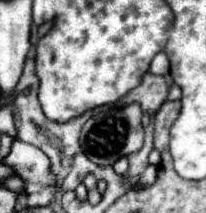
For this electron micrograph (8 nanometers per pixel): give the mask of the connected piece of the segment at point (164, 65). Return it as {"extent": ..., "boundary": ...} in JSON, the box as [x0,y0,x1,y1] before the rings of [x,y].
{"extent":[149,52,169,76],"boundary":[[[159,52],[159,54],[153,58],[149,72],[151,72],[151,74],[159,74],[159,76],[169,74],[169,58],[165,56],[165,52]]]}

